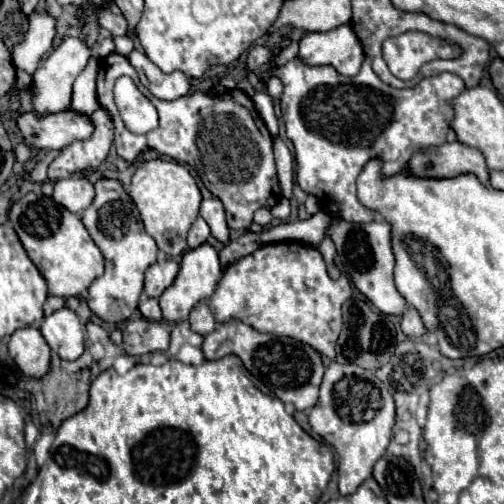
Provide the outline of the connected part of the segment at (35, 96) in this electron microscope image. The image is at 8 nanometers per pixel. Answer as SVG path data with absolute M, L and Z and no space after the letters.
M64 38L50 56L40 64L40 68L32 76L32 106L38 116L48 116L54 112L62 112L70 108L72 102L72 84L76 76L84 70L88 58L92 56L90 48L80 38Z

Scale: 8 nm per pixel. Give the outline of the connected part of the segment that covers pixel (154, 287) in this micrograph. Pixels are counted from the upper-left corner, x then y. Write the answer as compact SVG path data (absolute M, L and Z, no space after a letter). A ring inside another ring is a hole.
M160 260L156 264L152 264L146 270L146 280L144 280L144 292L150 298L158 298L176 278L178 274L178 262L174 260Z

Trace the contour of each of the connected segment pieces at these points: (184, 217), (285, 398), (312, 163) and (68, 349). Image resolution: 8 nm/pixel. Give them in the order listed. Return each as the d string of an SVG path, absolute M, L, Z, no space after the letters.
M148 160L136 168L130 184L130 198L140 212L144 230L156 240L156 246L176 258L186 250L186 234L198 218L202 194L192 174L174 160Z
M230 320L224 324L218 324L214 332L204 336L202 344L202 354L206 360L218 360L228 354L236 354L246 370L260 378L268 390L280 398L284 404L292 404L296 410L310 410L316 406L318 400L318 388L324 376L324 364L320 354L298 340L286 338L286 336L274 336L274 334L264 334L256 332L252 326L240 322L240 320Z
M298 58L290 60L286 66L274 68L268 76L278 76L284 82L284 92L280 100L282 118L286 124L286 134L294 144L296 158L296 182L306 194L314 194L322 210L326 210L334 218L342 218L346 222L372 222L378 220L378 214L360 204L356 196L356 178L366 166L368 160L378 158L382 164L382 176L396 176L402 172L406 162L414 152L428 146L440 146L446 142L448 122L452 118L450 100L458 96L466 86L456 74L440 74L432 78L424 78L418 86L398 90L384 84L370 66L366 58L362 62L360 72L354 78L346 78L338 74L332 66L306 66Z
M60 308L44 318L40 332L62 360L76 360L84 352L85 327L70 308Z

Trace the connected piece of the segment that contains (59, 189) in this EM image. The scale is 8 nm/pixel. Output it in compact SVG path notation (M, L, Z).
M82 176L58 180L54 182L52 198L72 214L82 214L94 200L94 186Z

